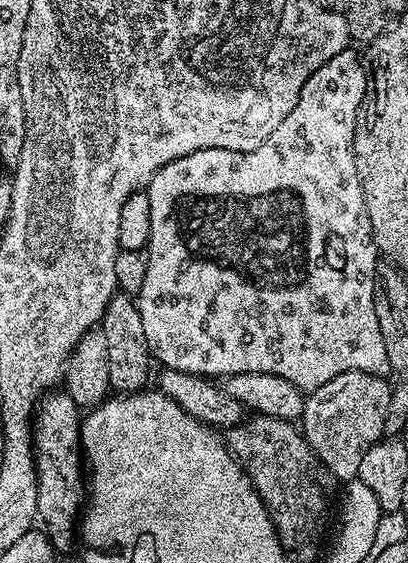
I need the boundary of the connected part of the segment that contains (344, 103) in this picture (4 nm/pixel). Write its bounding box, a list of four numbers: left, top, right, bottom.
[138,48,389,392]

